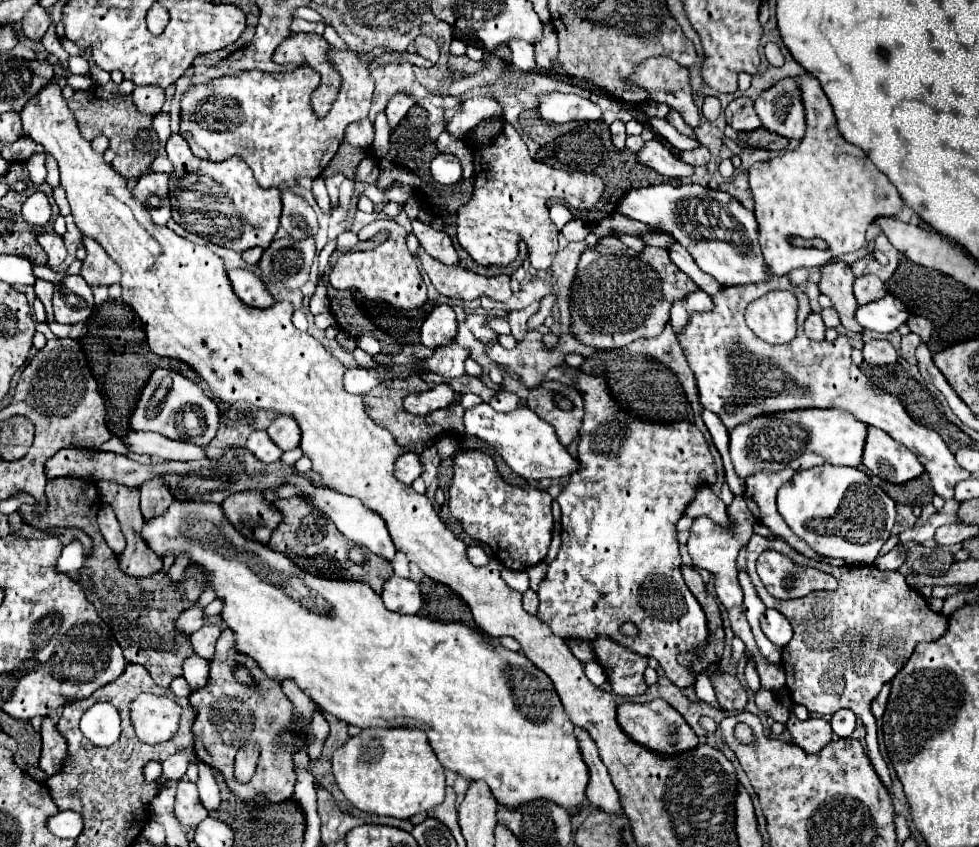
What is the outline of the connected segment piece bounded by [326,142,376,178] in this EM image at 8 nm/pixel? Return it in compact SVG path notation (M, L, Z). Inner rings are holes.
M342 142L342 146L338 148L338 154L330 160L330 164L326 166L326 170L346 172L346 176L348 176L348 178L352 178L352 174L354 174L354 170L356 170L358 160L360 160L360 158L364 158L364 156L368 156L368 154L376 156L376 152L374 152L372 148L366 148L366 150L356 150L356 148L352 148L350 144Z

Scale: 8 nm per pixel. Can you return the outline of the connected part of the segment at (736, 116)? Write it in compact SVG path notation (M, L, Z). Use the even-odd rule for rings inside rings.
M746 96L734 98L734 100L728 104L728 108L726 108L724 114L726 114L726 122L728 122L736 132L740 132L740 130L750 132L750 130L760 128L760 118L758 118L758 114L756 114L756 110L754 110L754 102L752 102L750 98L746 98Z

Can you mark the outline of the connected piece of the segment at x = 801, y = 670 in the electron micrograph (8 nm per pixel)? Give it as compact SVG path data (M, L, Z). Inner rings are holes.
M752 534L746 544L746 572L766 608L780 610L794 628L794 638L782 650L782 668L794 702L804 704L816 714L834 714L842 708L852 710L868 730L868 756L872 766L880 774L882 784L892 792L890 772L878 750L876 718L870 704L880 688L908 662L918 642L934 642L948 630L948 618L932 612L926 598L918 590L912 590L900 572L882 572L876 566L820 564L820 570L838 580L836 590L812 592L796 600L776 600L766 592L756 574L756 560L766 548L790 550L790 546L782 540ZM892 644L898 650L892 648Z

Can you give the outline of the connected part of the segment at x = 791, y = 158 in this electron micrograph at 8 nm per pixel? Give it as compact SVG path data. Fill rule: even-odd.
M798 76L804 108L806 108L806 136L802 138L800 146L792 152L784 152L768 162L756 162L750 168L750 188L754 194L754 214L760 226L760 244L766 258L766 266L772 274L788 274L794 268L802 266L822 266L824 258L832 260L846 252L860 250L864 246L866 228L880 216L894 216L902 206L902 198L898 190L886 174L882 174L874 162L864 154L862 148L846 142L838 132L834 108L826 98L820 82L814 76ZM788 236L802 236L802 238L824 238L828 242L828 250L812 250L812 248L794 248L788 244Z

